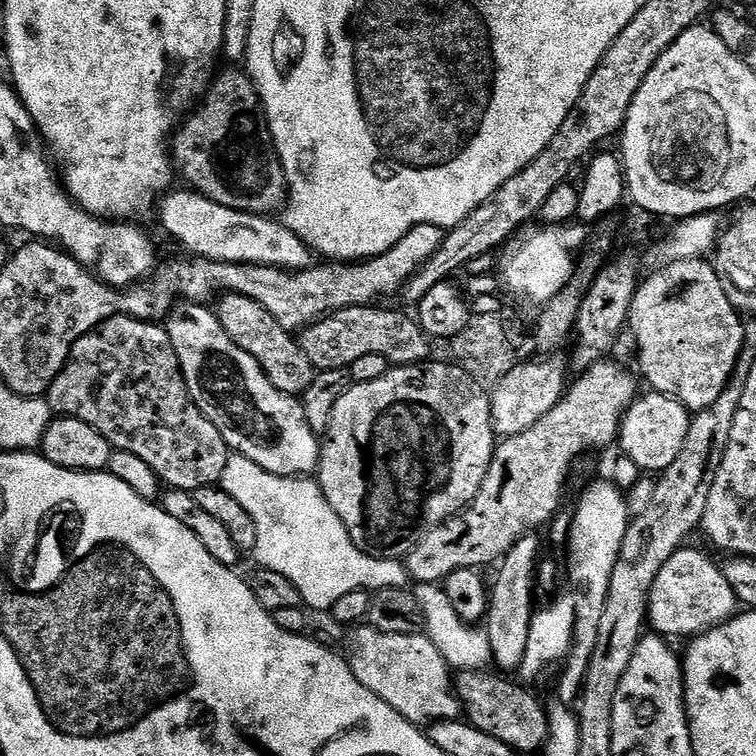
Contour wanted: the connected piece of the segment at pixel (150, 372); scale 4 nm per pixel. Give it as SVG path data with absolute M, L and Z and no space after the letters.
M112 316L74 342L64 368L48 387L46 399L53 413L61 417L73 416L86 422L86 426L94 426L115 451L126 451L142 458L169 489L181 488L194 494L199 488L219 485L230 449L222 434L218 434L214 422L210 422L192 401L176 349L171 334L159 323L135 320L130 316Z

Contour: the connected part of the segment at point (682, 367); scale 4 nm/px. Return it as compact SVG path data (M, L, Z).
M707 259L679 260L673 264L664 264L661 269L653 280L645 284L643 281L637 287L636 297L632 299L628 311L627 327L630 332L632 328L636 352L640 355L639 375L648 379L647 387L651 391L677 400L689 413L705 412L714 406L714 402L718 402L718 394L722 394L732 379L740 352L746 346L742 316L726 298L726 290L722 290L722 282L715 267Z

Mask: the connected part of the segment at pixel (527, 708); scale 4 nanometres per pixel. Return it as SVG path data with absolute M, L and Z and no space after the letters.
M461 671L455 677L456 698L463 715L469 724L482 730L482 734L490 734L490 738L506 742L506 746L513 748L517 754L539 753L548 743L548 708L540 705L540 700L531 692L531 687L498 674L491 676L489 672Z

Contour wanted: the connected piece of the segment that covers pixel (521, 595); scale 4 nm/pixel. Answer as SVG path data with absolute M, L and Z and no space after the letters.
M539 535L523 536L518 543L499 561L501 574L499 583L490 590L486 631L489 638L491 659L504 674L515 673L526 655L526 646L530 640L530 626L534 605L532 606L532 587L538 584L538 565L541 563Z

